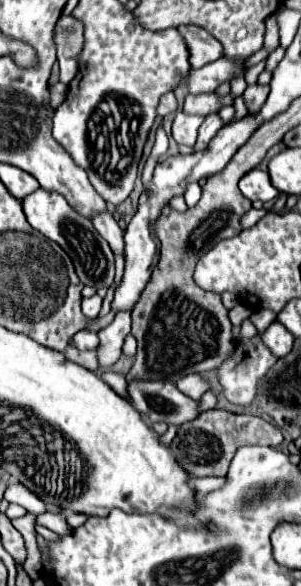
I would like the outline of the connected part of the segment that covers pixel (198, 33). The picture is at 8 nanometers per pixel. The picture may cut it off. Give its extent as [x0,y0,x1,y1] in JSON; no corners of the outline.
[178,25,222,69]

